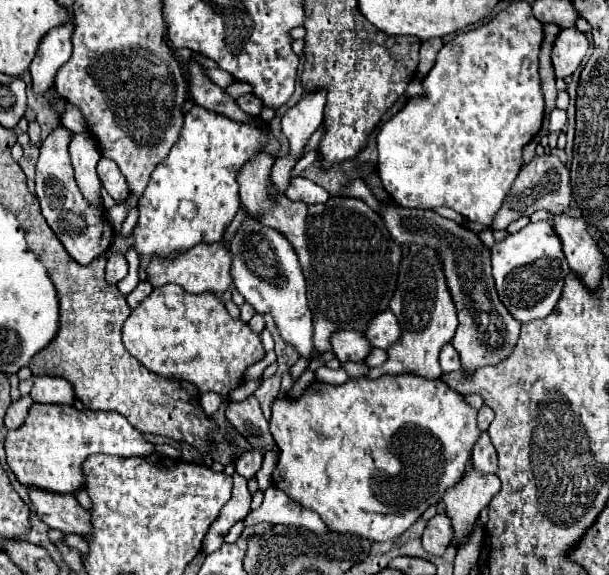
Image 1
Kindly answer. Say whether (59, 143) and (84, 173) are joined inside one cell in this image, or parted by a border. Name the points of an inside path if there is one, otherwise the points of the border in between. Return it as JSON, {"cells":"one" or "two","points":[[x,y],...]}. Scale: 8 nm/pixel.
{"cells":"two","points":[[74,134],[69,143],[69,153],[75,181],[87,203],[90,203],[96,210],[105,211]]}

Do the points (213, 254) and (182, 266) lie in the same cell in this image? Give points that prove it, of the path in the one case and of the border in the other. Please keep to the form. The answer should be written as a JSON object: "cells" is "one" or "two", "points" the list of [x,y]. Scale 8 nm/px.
{"cells":"one","points":[[200,268]]}

